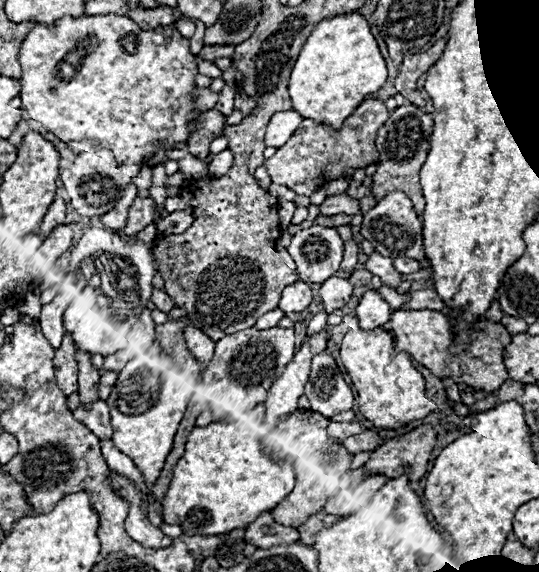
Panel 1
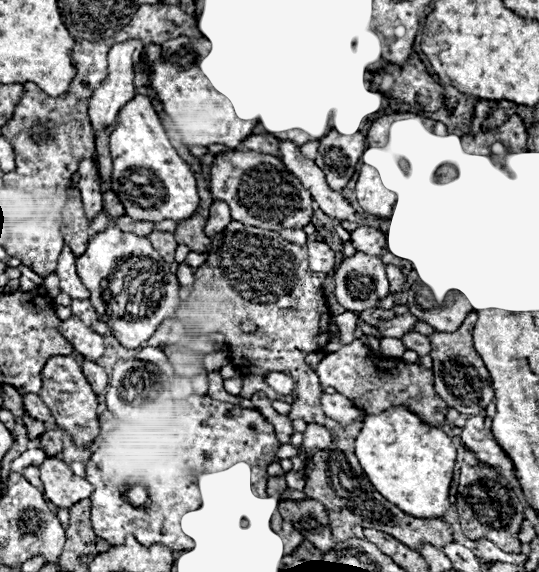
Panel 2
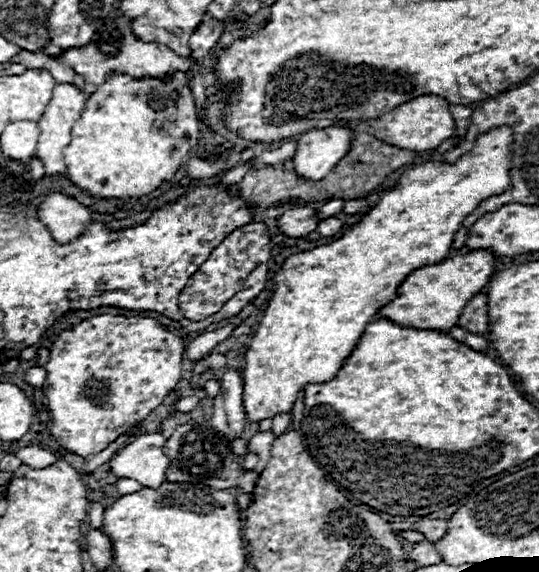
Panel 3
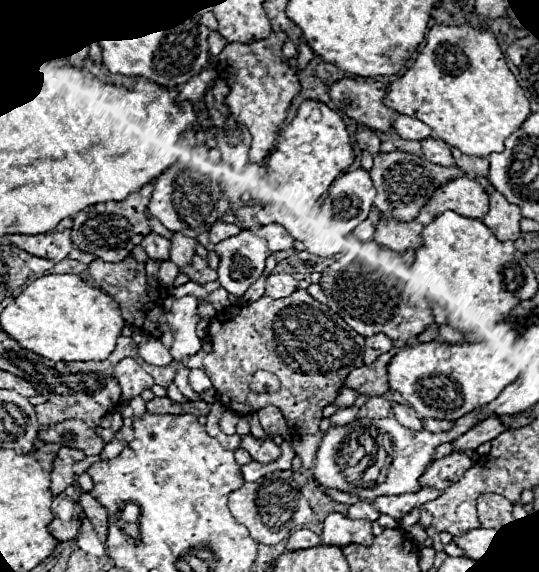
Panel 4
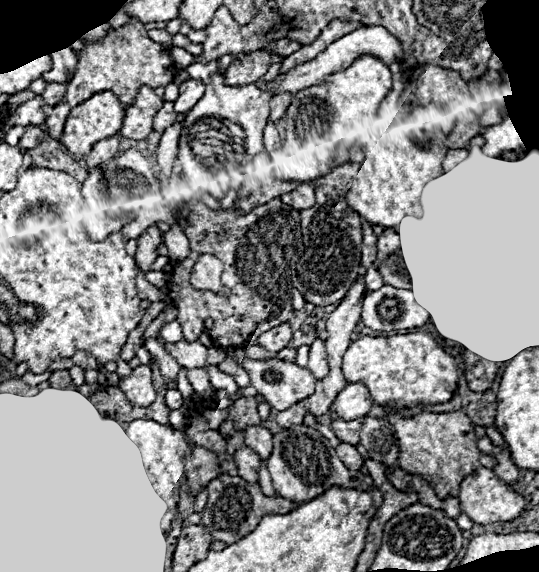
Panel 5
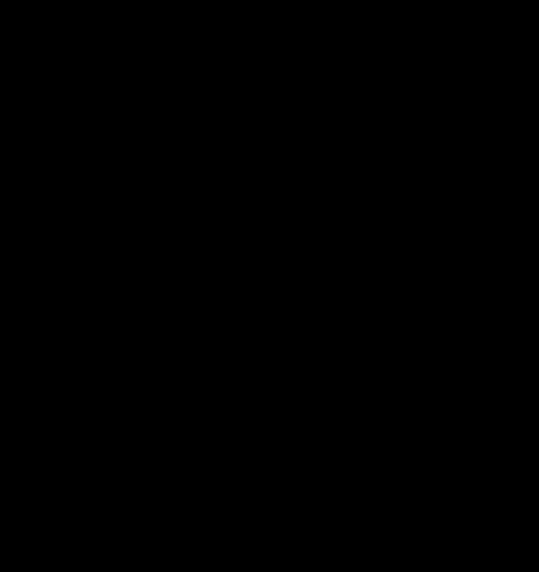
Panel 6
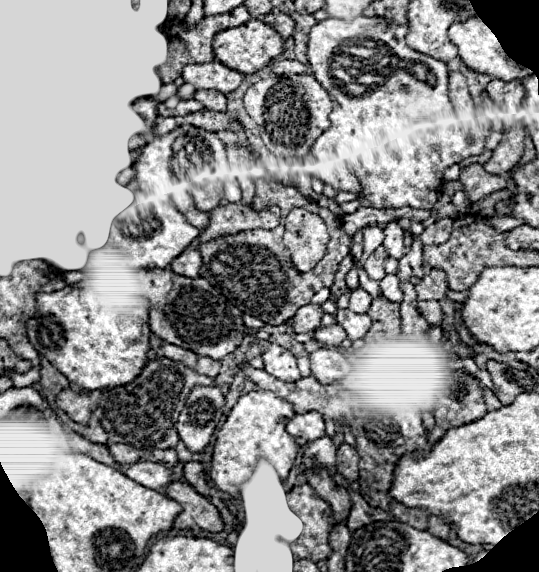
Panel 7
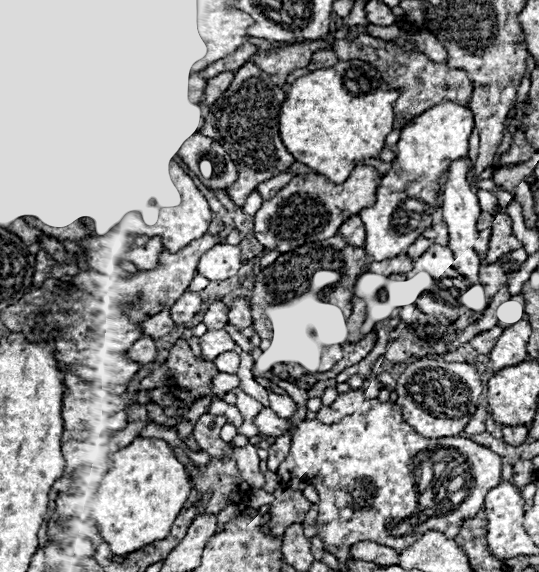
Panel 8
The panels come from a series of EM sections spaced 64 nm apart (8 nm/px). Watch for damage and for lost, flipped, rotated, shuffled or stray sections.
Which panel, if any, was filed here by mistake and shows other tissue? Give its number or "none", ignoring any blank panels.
3

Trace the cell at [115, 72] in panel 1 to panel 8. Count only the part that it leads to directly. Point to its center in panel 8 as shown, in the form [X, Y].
[370, 445]

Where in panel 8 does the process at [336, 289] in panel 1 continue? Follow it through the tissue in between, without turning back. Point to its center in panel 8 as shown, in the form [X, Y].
[221, 263]

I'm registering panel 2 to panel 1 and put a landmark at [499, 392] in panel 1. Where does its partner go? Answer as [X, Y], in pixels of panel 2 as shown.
[520, 118]

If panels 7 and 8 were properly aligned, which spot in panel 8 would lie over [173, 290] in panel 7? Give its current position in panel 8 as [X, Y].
[336, 208]

